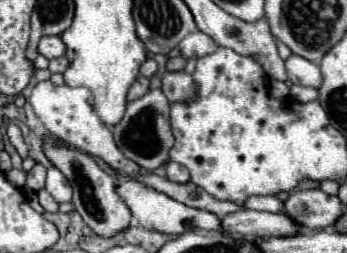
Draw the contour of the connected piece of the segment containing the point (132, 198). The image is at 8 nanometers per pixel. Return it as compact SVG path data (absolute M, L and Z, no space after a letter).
M119 174L117 180L119 180L119 186L117 186L119 196L125 200L125 204L129 206L129 210L137 218L137 222L143 228L147 228L147 230L157 230L157 232L165 232L165 234L181 234L181 232L187 230L187 226L183 222L191 222L191 228L203 228L203 230L223 232L219 216L215 216L211 212L189 208L189 206L185 206L181 202L175 202L173 198L169 198L165 194L159 194L159 192L151 190L149 186L143 186L141 182L137 182L135 178L131 178L127 174Z

